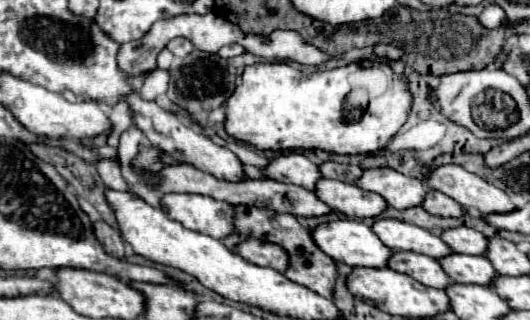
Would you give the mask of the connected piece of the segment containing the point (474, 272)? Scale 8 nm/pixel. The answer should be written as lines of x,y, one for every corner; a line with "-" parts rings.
451,254
451,258
441,258
443,268
447,270
449,278
455,284
481,284
491,286
491,282
499,276
491,262
483,256
465,256
465,254

